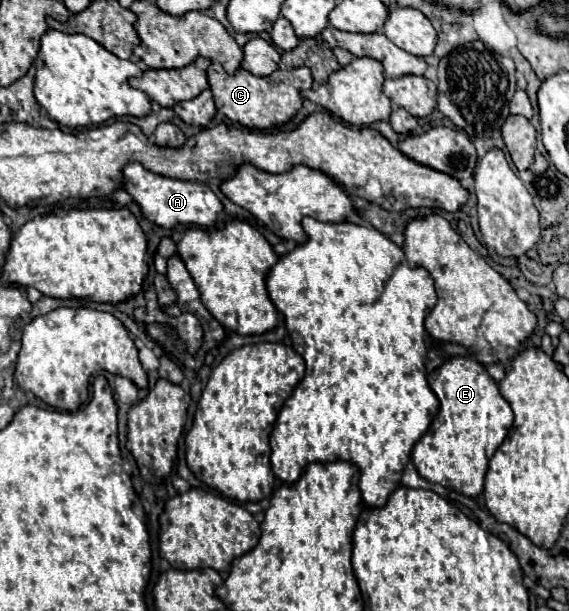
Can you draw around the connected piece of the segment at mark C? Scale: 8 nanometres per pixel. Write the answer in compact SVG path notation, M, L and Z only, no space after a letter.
M211 63L207 69L207 79L209 89L213 91L217 111L227 115L235 124L255 129L271 129L273 125L289 121L297 113L297 109L303 103L301 89L309 85L311 73L307 67L297 67L289 71L277 69L267 77L253 75L245 69L237 69L235 75L227 75L219 63Z

